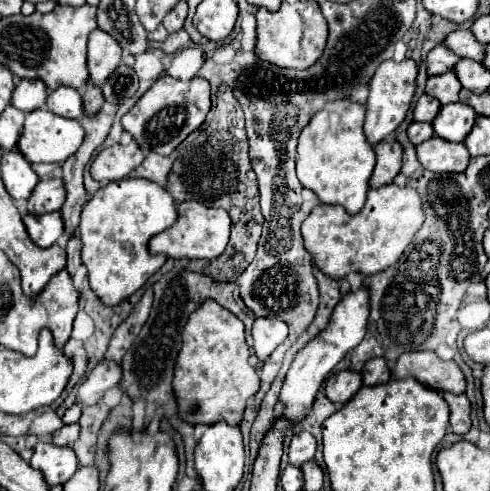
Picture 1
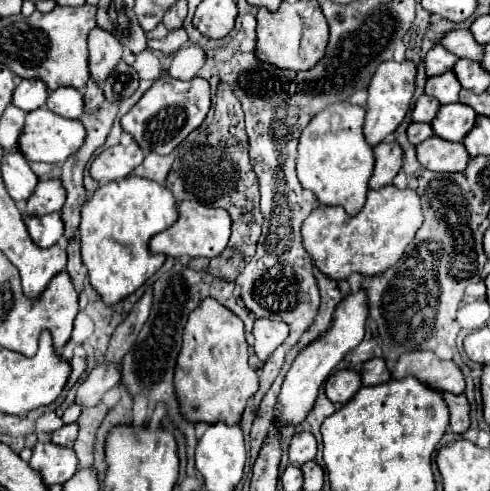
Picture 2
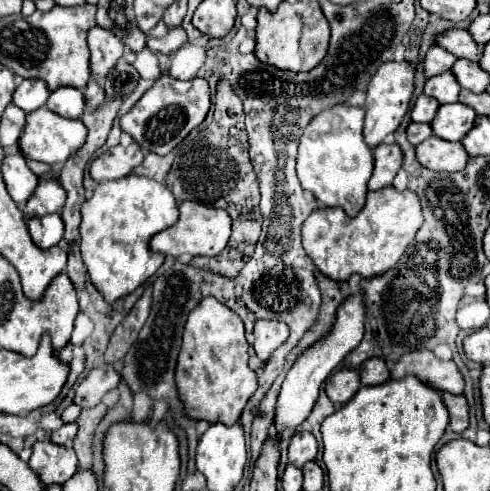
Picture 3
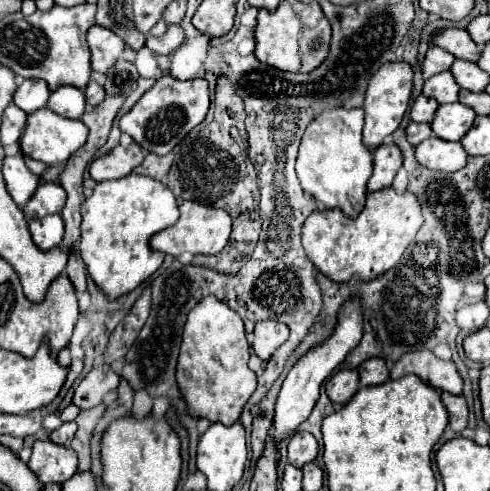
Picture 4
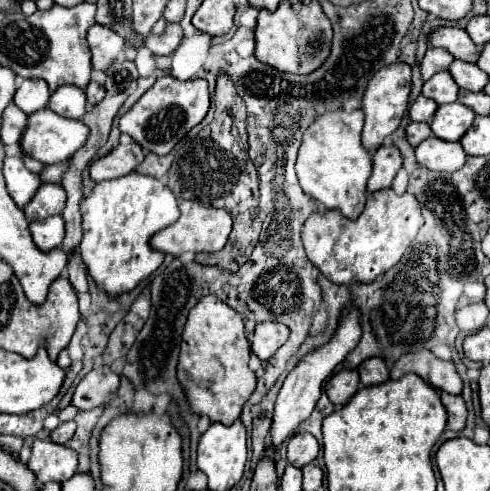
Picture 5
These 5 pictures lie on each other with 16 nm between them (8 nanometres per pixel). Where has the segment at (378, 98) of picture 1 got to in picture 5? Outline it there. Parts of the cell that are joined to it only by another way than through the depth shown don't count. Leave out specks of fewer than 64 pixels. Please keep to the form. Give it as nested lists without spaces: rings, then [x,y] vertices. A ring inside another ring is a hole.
[[[398,62],[398,64],[392,64],[392,66],[380,68],[374,74],[374,78],[368,82],[368,86],[364,90],[364,100],[362,100],[362,112],[364,112],[362,144],[370,154],[374,154],[384,144],[384,140],[400,126],[404,110],[408,108],[410,76],[412,76],[410,66]]]

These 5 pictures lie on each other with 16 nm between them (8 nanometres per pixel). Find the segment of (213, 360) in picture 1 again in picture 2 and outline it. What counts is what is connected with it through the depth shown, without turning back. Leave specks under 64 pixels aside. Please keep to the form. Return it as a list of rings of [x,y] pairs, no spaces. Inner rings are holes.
[[[204,298],[204,302],[188,316],[182,334],[182,350],[178,354],[174,384],[184,418],[188,418],[190,422],[208,424],[216,424],[218,420],[224,424],[238,424],[248,398],[254,396],[254,392],[258,390],[258,374],[248,366],[248,344],[244,338],[244,324],[232,310],[222,304],[216,304],[214,298]]]

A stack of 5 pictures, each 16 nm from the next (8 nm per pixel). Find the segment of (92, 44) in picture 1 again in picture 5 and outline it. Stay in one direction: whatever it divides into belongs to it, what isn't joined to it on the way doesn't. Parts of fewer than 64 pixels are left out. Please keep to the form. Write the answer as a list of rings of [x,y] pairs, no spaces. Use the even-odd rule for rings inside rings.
[[[92,24],[88,30],[88,44],[92,50],[92,66],[96,70],[106,70],[122,52],[124,38],[116,36],[112,28],[104,28],[102,24]]]

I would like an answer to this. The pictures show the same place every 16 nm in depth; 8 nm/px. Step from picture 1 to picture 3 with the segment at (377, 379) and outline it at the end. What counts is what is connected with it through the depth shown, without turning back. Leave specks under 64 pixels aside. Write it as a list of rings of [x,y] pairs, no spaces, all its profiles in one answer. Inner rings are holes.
[[[370,358],[360,366],[360,380],[362,386],[376,386],[390,380],[390,372],[382,358]]]

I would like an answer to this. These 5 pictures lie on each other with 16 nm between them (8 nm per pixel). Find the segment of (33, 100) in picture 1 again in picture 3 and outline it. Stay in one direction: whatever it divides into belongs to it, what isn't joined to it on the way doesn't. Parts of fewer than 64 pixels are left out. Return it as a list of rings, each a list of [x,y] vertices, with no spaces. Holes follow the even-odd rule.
[[[22,80],[14,92],[14,104],[22,108],[26,114],[30,114],[32,110],[42,108],[48,96],[50,96],[50,90],[44,84],[44,80]]]

